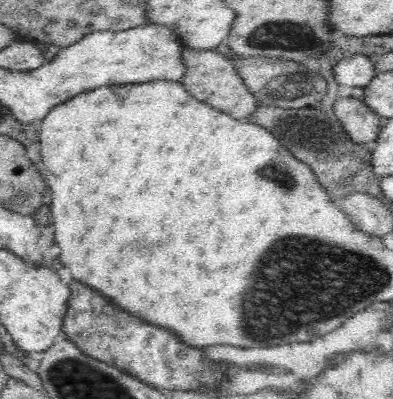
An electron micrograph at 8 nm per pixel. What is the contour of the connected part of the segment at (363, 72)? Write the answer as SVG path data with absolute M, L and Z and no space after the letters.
M363 54L344 57L333 65L333 78L339 85L364 88L373 76L373 59Z

